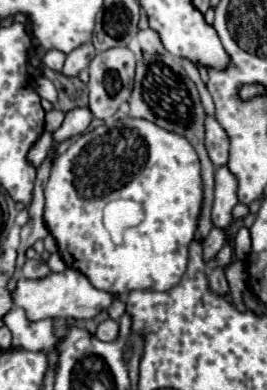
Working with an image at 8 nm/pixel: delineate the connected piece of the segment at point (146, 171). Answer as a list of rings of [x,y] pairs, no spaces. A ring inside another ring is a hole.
[[[125,117],[113,125],[101,125],[79,135],[71,147],[55,159],[45,187],[43,217],[67,267],[81,271],[95,289],[113,295],[127,295],[133,289],[167,291],[181,281],[187,267],[187,249],[195,237],[201,203],[203,189],[199,157],[189,141],[153,125],[151,121]],[[113,199],[133,199],[143,205],[143,221],[125,233],[123,245],[115,245],[111,241],[111,235],[101,221],[101,209]]]

